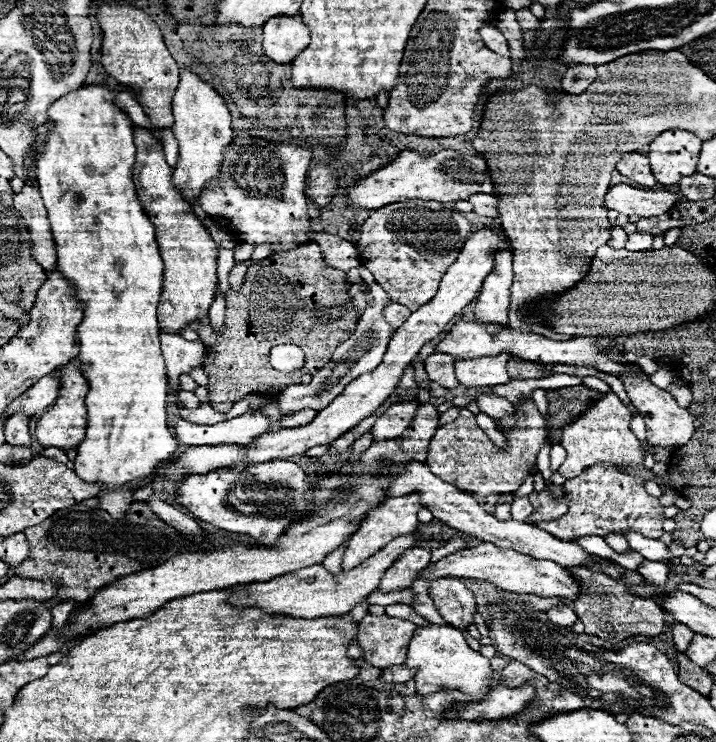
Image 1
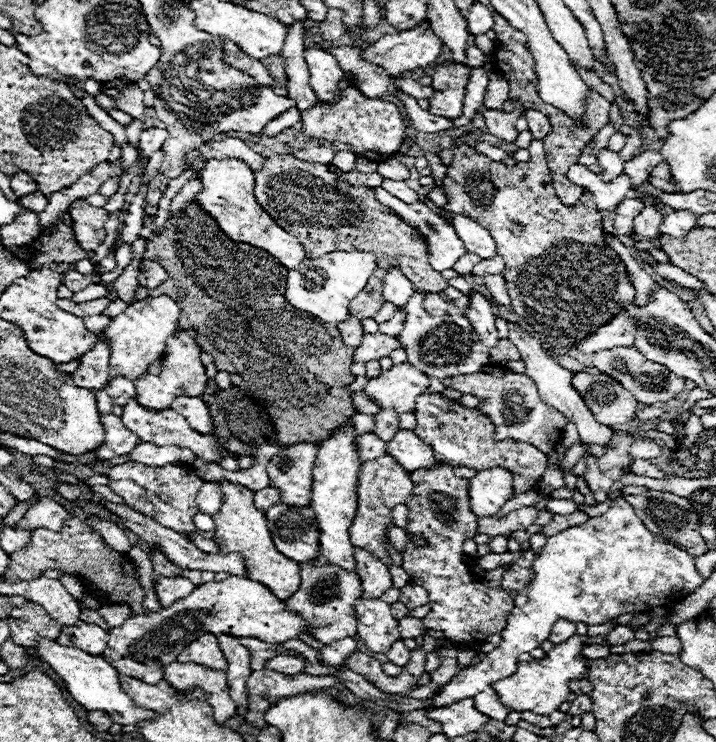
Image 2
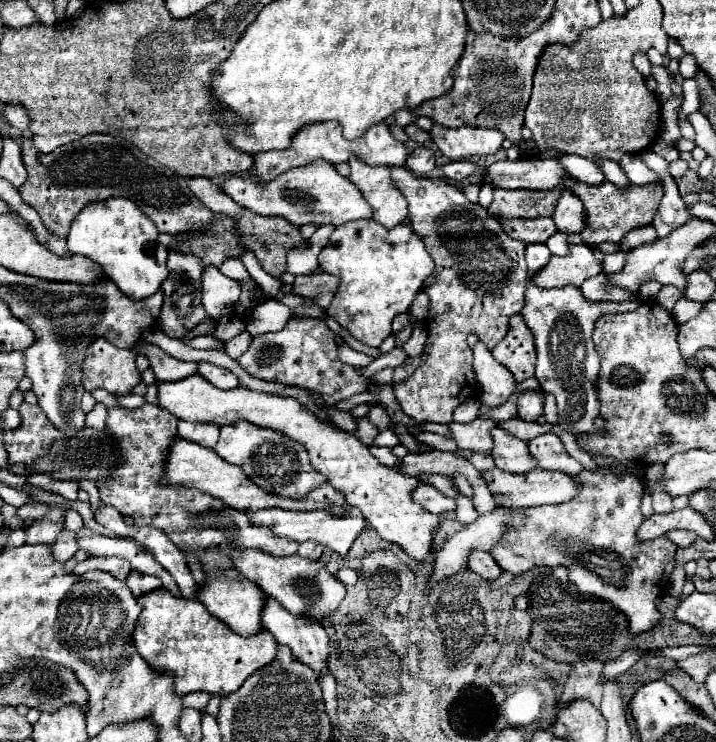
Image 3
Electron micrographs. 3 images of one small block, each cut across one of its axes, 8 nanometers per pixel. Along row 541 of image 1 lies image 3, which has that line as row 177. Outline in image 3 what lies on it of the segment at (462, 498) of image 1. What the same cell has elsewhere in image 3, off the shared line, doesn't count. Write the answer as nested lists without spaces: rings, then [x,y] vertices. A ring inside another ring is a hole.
[[[504,160],[488,166],[494,188],[528,188],[528,190],[552,190],[560,188],[562,178],[568,172],[556,160]]]

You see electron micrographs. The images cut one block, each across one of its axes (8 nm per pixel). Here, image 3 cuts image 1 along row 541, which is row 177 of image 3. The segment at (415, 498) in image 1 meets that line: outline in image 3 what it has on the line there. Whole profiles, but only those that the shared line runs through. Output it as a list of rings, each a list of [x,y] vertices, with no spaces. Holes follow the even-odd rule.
[[[350,158],[350,180],[358,186],[364,198],[370,202],[374,210],[374,220],[384,228],[394,228],[406,218],[406,198],[402,198],[400,190],[390,182],[390,174],[394,168],[390,166],[370,166],[358,158]]]

